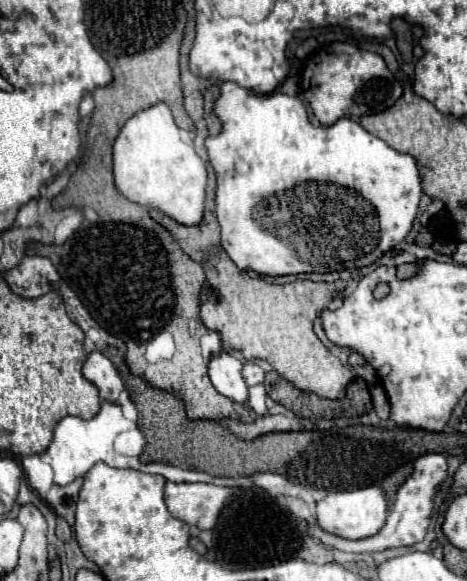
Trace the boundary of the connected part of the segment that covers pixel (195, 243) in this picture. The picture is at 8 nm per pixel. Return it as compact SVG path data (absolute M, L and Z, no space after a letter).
M208 167L206 211L202 223L196 227L186 227L178 225L168 215L162 215L162 219L158 221L172 233L182 251L204 267L206 281L200 293L202 323L206 325L206 329L220 335L224 351L244 351L244 355L234 355L236 359L266 359L294 387L316 393L324 399L342 399L354 375L350 367L342 365L338 357L334 357L322 345L322 341L312 329L314 319L332 301L334 291L328 283L314 283L302 279L286 285L272 285L266 283L262 277L250 277L246 271L240 271L228 259L226 251L220 245L220 227L214 215L214 197L216 177L212 167Z

